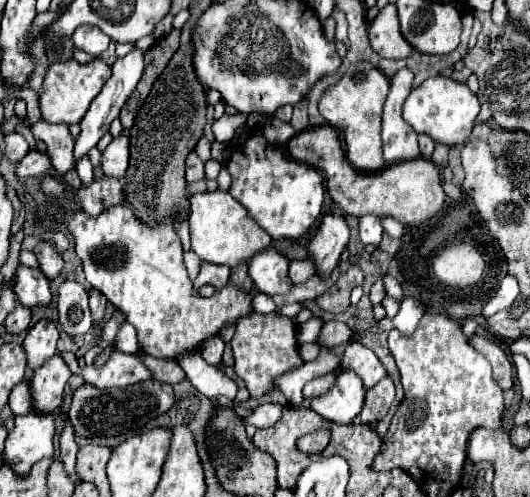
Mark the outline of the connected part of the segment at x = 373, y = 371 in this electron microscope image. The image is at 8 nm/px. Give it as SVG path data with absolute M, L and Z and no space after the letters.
M352 343L346 347L340 367L346 371L354 371L362 379L362 385L366 389L372 389L386 375L378 357L362 343Z

